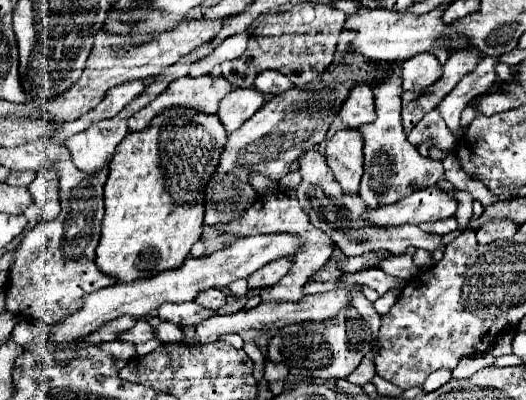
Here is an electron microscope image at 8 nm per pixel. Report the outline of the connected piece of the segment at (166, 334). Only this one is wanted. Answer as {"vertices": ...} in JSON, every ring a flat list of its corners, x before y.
{"vertices":[[167,321,159,323,159,325,155,327,155,331,157,331,159,341,163,341,163,343,177,343,177,341,183,339,181,329,179,329,177,325,173,325,173,323,167,323]]}

